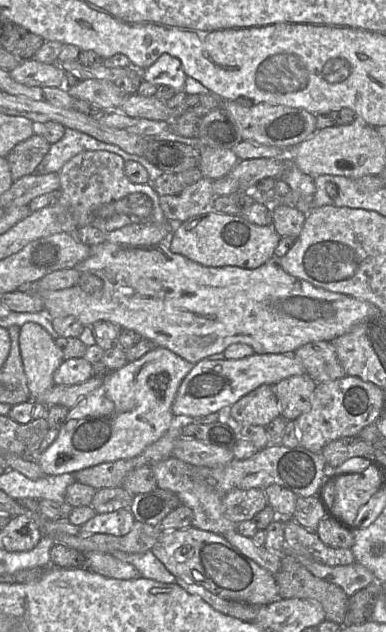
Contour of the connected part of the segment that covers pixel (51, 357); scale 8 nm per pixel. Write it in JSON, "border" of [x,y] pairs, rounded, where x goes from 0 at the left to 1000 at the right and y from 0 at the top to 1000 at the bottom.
{"border":[[[91,509],[52,517],[49,549],[78,631],[91,631],[140,609],[137,592],[166,566],[142,538]]]}

